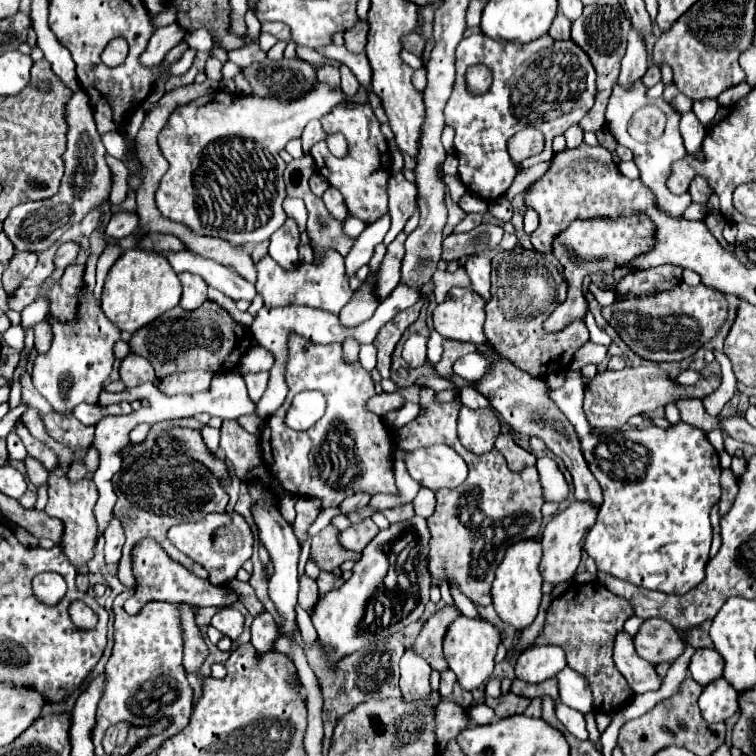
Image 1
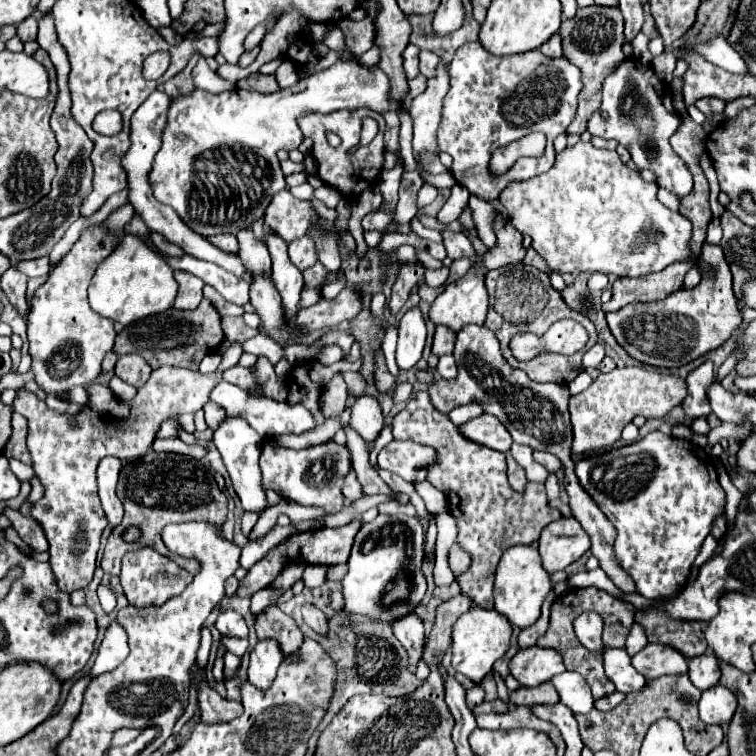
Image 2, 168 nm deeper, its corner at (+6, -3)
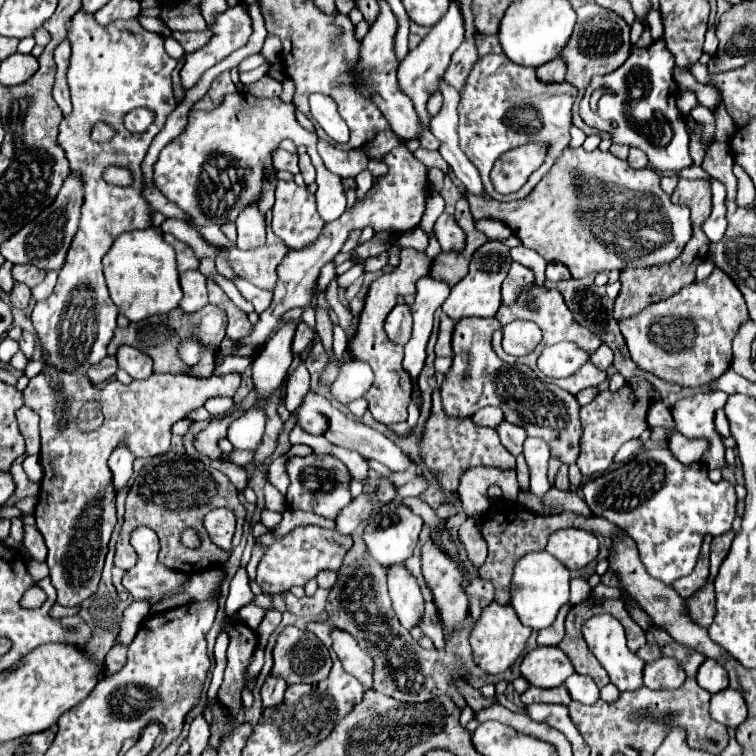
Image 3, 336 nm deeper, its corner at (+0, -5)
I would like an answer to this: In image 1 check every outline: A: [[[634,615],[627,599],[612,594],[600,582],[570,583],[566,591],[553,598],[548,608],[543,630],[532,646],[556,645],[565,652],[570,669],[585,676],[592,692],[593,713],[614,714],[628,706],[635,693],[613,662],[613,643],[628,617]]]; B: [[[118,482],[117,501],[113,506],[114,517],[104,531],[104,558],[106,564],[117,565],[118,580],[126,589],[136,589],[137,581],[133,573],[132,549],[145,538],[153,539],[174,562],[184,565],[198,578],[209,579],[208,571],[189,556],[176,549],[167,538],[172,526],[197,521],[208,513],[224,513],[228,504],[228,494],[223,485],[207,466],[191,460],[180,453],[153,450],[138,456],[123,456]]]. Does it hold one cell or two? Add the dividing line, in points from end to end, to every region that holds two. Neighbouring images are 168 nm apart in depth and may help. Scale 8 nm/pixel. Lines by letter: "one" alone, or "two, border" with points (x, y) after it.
A: one
B: two, border (114, 517), (120, 523), (124, 534), (120, 559), (117, 564)

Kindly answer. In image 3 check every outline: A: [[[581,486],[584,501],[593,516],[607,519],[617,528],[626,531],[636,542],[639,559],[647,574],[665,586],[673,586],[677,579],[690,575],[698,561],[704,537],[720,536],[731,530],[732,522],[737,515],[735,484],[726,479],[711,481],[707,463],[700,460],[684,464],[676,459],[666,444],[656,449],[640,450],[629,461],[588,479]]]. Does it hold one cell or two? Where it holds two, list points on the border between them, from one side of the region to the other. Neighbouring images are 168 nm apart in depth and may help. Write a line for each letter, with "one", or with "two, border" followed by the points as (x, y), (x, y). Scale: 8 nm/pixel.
A: one

